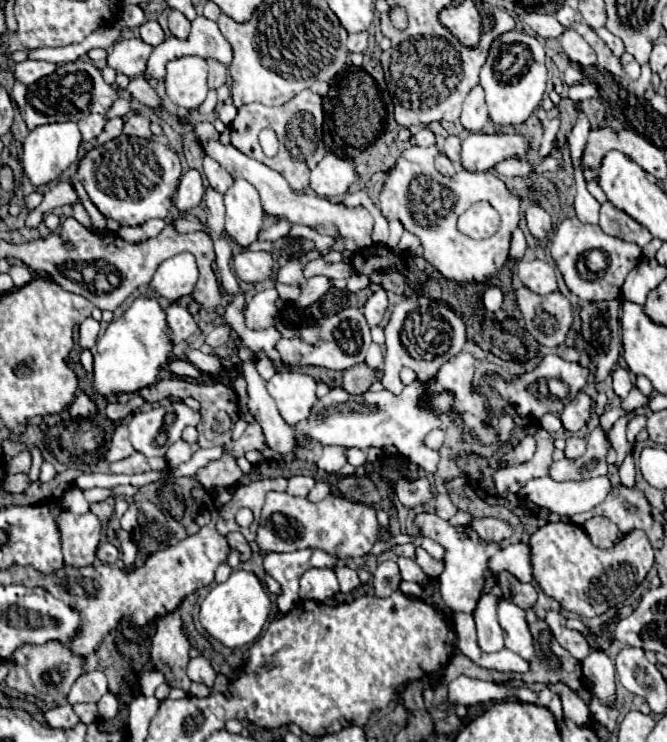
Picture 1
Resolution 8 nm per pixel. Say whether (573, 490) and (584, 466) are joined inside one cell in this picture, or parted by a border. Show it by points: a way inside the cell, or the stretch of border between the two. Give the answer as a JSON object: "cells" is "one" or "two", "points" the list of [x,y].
{"cells":"two","points":[[548,476],[551,477],[553,481],[556,482],[570,480],[587,480],[595,477],[607,476]]}

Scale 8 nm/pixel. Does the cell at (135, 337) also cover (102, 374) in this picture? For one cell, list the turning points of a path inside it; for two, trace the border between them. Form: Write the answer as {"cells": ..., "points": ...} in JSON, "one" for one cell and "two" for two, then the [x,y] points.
{"cells":"one","points":[[119,355]]}

